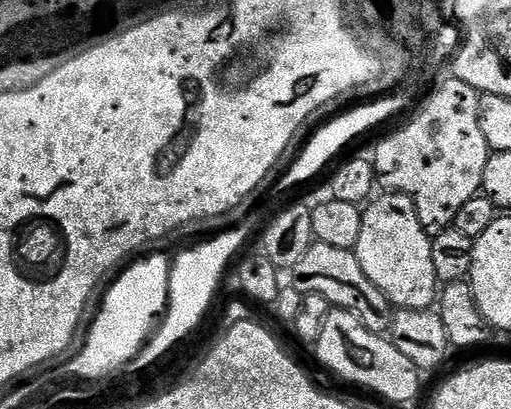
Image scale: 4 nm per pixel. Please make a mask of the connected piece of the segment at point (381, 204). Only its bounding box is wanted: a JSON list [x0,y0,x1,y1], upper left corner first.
[355,193,439,310]

